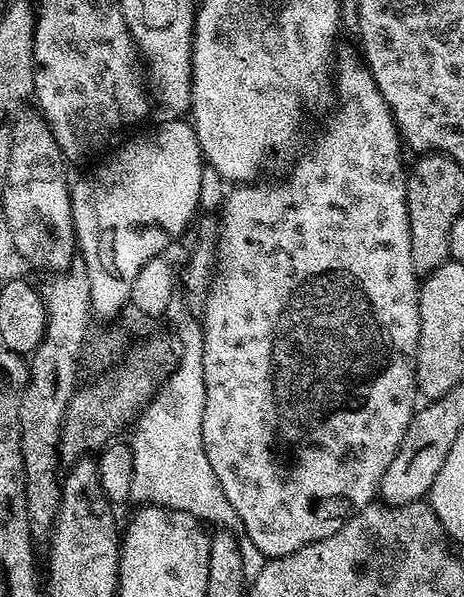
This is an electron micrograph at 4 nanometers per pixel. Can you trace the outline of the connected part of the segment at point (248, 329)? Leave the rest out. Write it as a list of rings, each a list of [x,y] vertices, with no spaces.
[[[342,54],[334,62],[334,94],[338,105],[331,111],[332,119],[325,124],[320,139],[291,163],[288,178],[281,182],[260,180],[255,184],[236,184],[225,196],[224,207],[220,210],[220,238],[218,234],[214,242],[218,265],[203,299],[202,372],[206,384],[206,408],[202,408],[202,444],[226,500],[230,500],[234,512],[238,512],[238,520],[242,520],[244,534],[254,540],[265,559],[281,558],[299,546],[334,536],[350,515],[373,505],[382,476],[386,468],[390,468],[390,460],[394,460],[402,436],[418,409],[416,353],[420,339],[420,282],[410,260],[410,216],[406,204],[408,176],[406,162],[404,166],[400,159],[402,139],[392,107],[386,104],[382,92],[378,92],[374,76],[364,65],[361,55]]]

